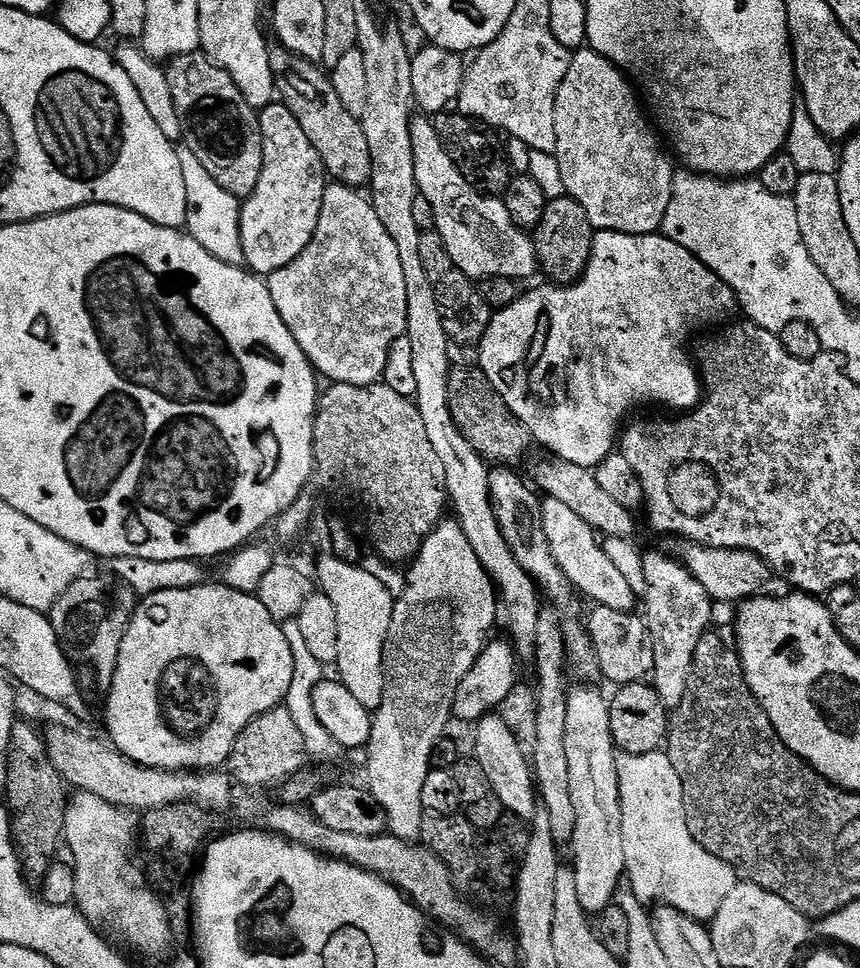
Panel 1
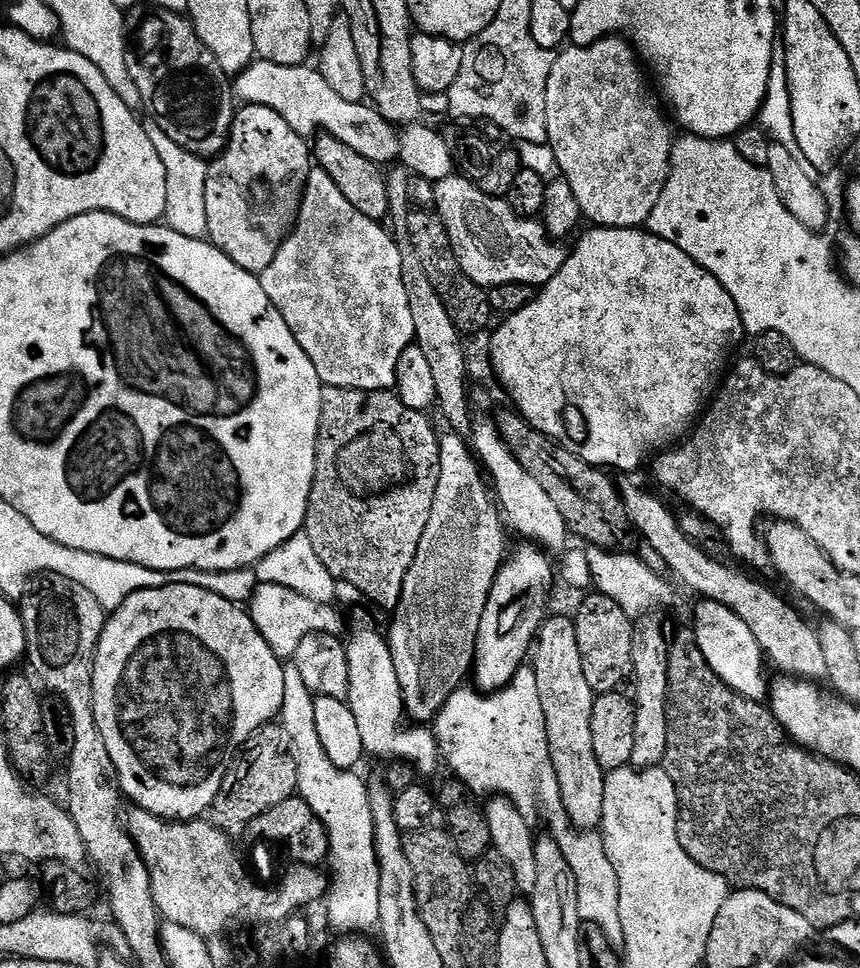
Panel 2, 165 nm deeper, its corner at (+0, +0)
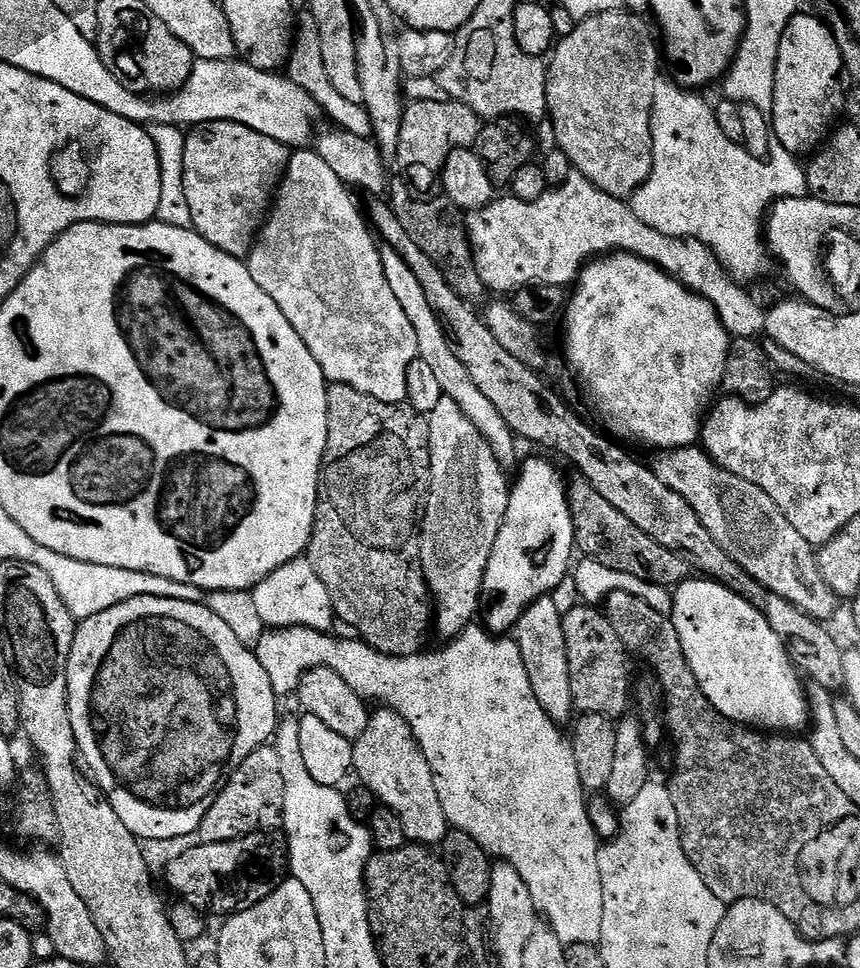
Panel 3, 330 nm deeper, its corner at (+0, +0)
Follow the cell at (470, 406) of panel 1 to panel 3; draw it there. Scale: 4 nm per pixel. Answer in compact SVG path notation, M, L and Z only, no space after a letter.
M576 478L573 484L567 485L568 505L574 522L576 548L584 551L583 555L594 562L602 562L602 566L610 566L610 570L618 570L622 574L634 574L634 578L648 580L663 588L672 590L684 583L690 576L690 561L679 552L672 552L662 546L650 534L638 530L626 514L614 510L590 482Z

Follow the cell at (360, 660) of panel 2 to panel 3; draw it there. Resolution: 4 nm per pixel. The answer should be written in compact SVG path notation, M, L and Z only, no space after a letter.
M380 706L377 709L369 715L366 730L354 741L354 776L380 799L383 807L394 810L398 818L402 818L402 830L406 830L409 841L420 846L443 845L450 825L442 810L442 802L438 802L430 762L426 762L406 721L390 708Z

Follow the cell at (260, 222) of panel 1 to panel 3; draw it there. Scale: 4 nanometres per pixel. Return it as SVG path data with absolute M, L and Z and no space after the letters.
M215 120L193 127L184 142L184 181L194 231L226 254L237 258L247 257L270 215L274 197L288 168L289 155L289 145L266 134L258 134L258 130L250 130L250 126L242 126L238 122Z

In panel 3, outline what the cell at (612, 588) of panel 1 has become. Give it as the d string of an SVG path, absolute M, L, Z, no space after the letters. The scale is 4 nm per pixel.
M384 246L380 249L382 266L386 270L386 282L390 282L390 290L394 290L394 298L402 302L402 310L406 310L406 318L410 318L410 326L414 326L414 334L418 334L417 357L422 362L426 362L434 369L434 374L438 381L438 386L442 386L445 396L454 398L458 406L462 406L462 414L478 426L478 430L486 438L490 450L494 450L494 458L505 466L511 466L516 460L517 437L512 435L510 426L506 426L502 414L498 414L498 409L474 386L474 381L470 378L470 373L466 371L466 366L458 362L458 357L454 355L454 350L450 350L450 342L446 342L446 332L440 324L440 319L430 310L430 302L426 302L426 294L422 291L422 285L418 278L414 278L414 270L398 258L398 254L393 248Z

